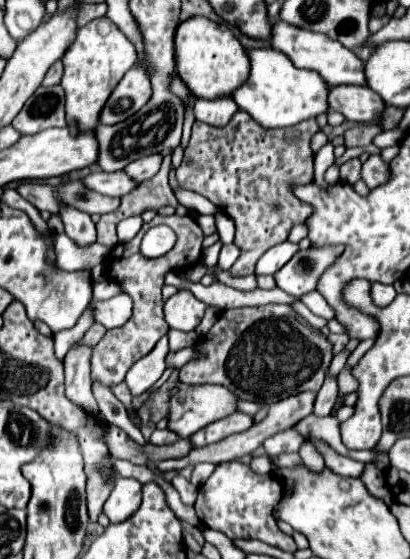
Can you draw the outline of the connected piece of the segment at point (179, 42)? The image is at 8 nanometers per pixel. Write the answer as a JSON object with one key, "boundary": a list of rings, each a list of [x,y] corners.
{"boundary":[[[194,16],[180,22],[174,34],[174,48],[176,72],[198,98],[212,100],[214,96],[230,96],[230,92],[244,84],[250,74],[250,60],[242,44],[228,30],[228,26],[216,24],[208,18]]]}

